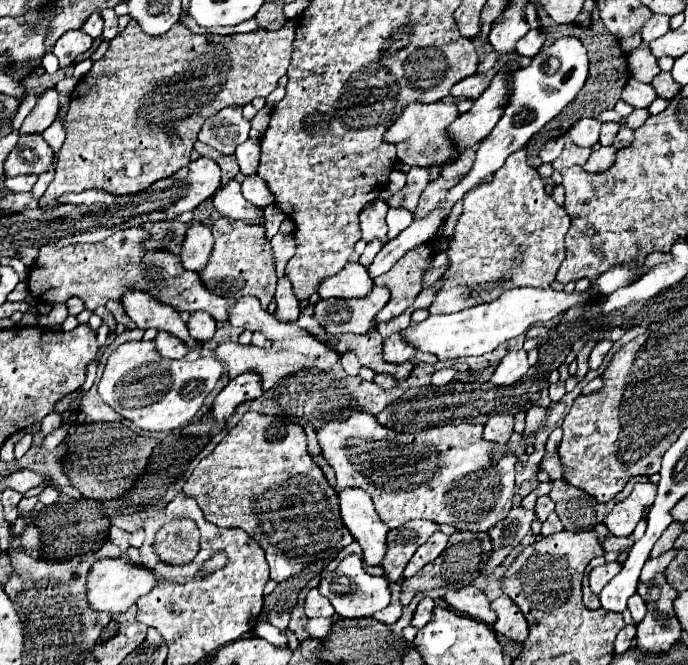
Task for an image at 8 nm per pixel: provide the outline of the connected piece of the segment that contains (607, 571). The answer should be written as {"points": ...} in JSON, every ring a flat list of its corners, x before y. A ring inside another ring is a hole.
{"points":[[605,562,605,564,597,566,597,568,593,568,593,570,589,572,589,586,591,586,591,590,593,590,595,594,599,594,601,588,603,588,619,570,621,570,621,564,619,564,619,562]]}

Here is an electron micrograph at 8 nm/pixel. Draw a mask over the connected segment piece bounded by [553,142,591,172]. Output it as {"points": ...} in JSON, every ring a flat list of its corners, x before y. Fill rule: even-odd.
{"points":[[565,144,565,150,563,150,563,154,553,162,553,168,557,170,557,172,561,172,563,168,569,168,569,166,573,166,573,164,585,164,587,162,587,158,589,158,589,154,591,154,591,150,589,148,579,148,579,146,575,146,575,144]]}

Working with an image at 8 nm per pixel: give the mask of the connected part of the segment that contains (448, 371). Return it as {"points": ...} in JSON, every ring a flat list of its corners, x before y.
{"points":[[453,367,441,369,433,374,431,384,434,386,444,386,451,382,456,374,457,371]]}

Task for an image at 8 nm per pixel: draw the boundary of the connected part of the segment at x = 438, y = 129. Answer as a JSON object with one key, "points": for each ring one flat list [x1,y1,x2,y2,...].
{"points":[[411,102,403,114,393,122,389,132,385,132,385,140,397,146,397,158,407,166,423,166,431,168,435,164,449,164,457,152,449,138,449,124,459,116,457,104,453,102,435,102,435,104,421,104]]}

